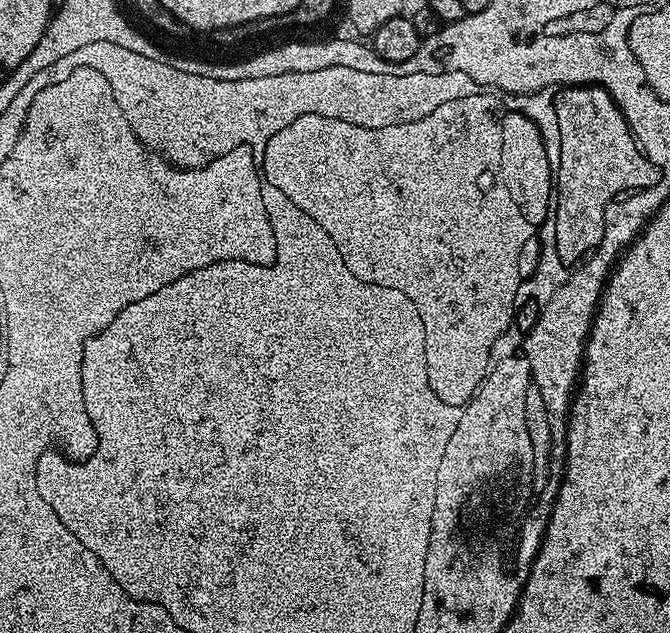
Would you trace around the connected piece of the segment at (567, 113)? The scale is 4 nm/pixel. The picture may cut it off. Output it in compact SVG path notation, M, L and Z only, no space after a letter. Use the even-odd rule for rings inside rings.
M564 86L555 95L551 97L552 112L554 115L560 112L560 128L580 128L580 152L564 152L564 168L554 168L557 190L564 192L564 184L580 180L584 168L592 168L592 172L588 172L588 176L592 176L592 192L616 192L620 184L632 184L628 172L636 172L632 160L636 160L640 145L632 148L636 137L612 95L599 86ZM572 172L576 172L576 176L572 176Z

